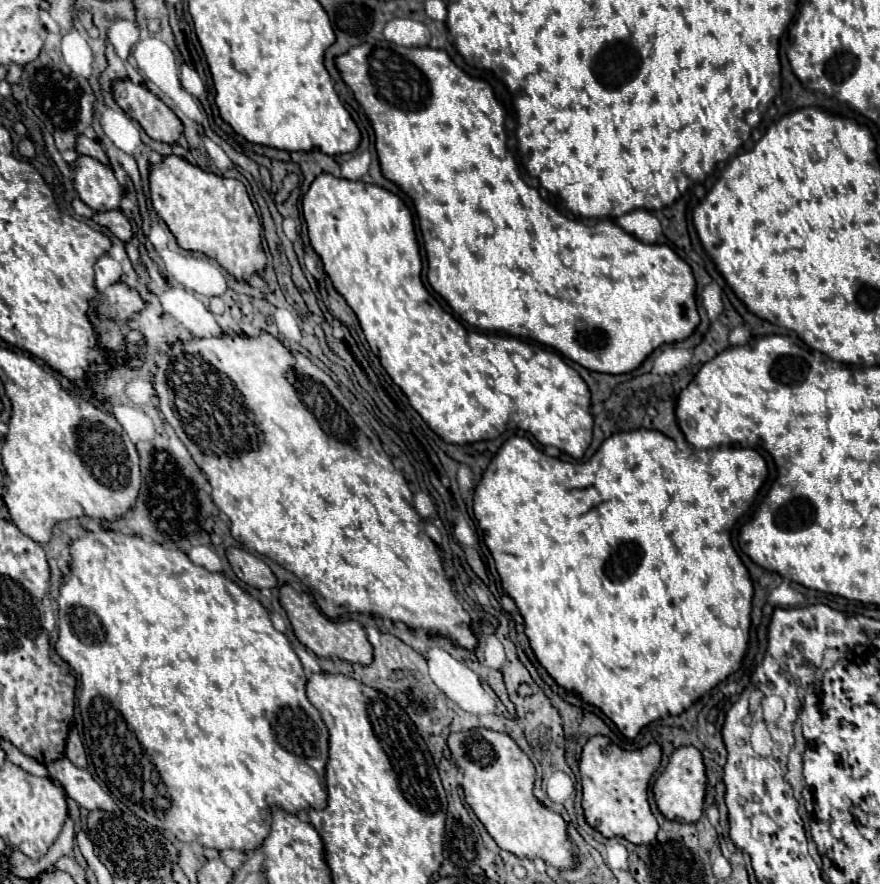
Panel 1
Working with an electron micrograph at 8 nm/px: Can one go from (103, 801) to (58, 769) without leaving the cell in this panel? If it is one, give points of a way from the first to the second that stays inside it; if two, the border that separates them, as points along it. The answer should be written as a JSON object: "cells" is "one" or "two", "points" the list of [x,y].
{"cells":"one","points":[[82,788],[64,779]]}

